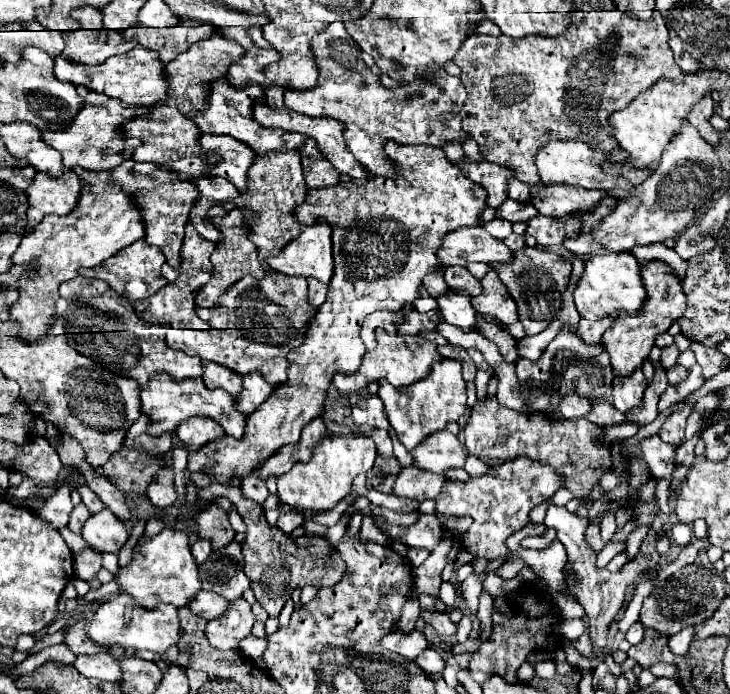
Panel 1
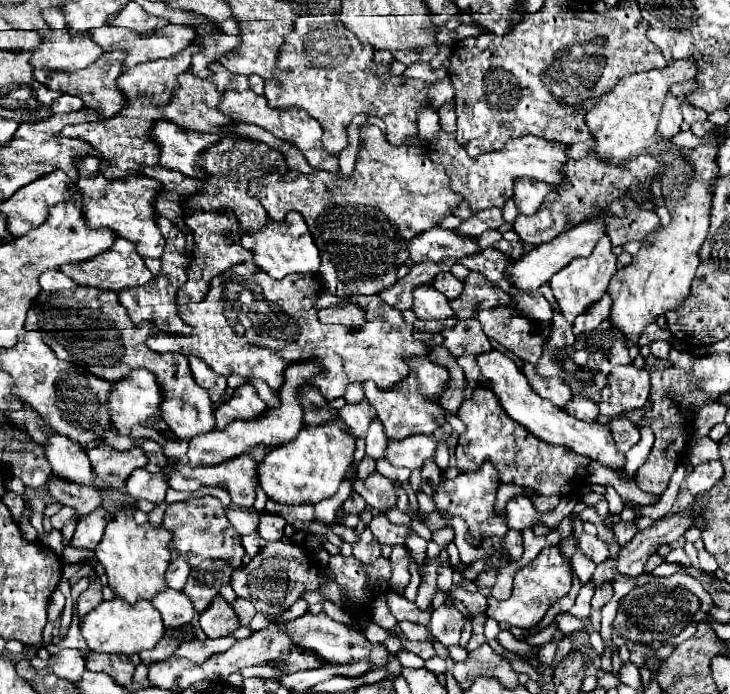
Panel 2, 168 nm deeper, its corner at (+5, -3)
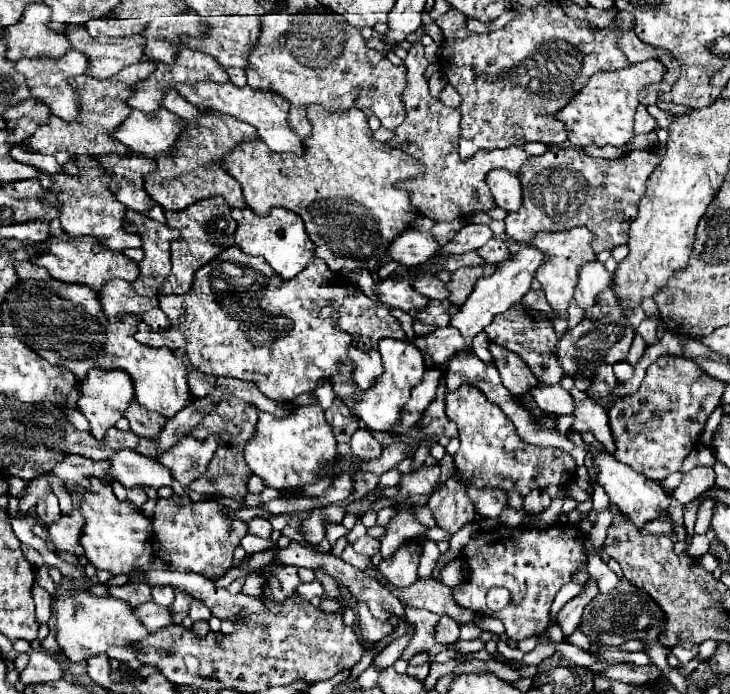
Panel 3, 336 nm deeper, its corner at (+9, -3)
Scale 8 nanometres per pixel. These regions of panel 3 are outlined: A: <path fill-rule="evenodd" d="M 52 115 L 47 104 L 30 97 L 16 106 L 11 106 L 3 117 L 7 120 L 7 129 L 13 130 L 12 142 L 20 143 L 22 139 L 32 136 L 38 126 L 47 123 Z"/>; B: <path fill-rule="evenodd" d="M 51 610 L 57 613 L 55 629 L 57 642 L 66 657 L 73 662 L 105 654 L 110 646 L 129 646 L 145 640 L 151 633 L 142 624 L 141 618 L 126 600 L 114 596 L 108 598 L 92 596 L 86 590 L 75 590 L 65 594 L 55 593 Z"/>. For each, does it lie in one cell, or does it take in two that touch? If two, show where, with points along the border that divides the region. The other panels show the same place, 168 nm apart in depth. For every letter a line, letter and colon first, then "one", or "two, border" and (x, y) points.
A: one
B: one

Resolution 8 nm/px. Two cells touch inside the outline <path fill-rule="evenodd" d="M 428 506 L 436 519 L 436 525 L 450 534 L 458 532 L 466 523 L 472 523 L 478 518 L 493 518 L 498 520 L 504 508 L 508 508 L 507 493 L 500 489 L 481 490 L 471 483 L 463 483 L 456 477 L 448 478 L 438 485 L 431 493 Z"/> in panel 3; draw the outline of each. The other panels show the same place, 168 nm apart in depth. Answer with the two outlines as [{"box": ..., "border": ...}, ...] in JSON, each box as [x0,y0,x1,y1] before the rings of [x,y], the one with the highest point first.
[{"box":[428,477,478,534],"border":[[[456,477],[448,478],[432,491],[428,506],[436,519],[436,525],[450,534],[478,519],[477,507],[465,483]]]},{"box":[465,483,508,520],"border":[[[465,483],[467,492],[477,507],[478,518],[493,518],[498,520],[504,508],[508,508],[507,493],[500,489],[481,490],[478,487]]]}]

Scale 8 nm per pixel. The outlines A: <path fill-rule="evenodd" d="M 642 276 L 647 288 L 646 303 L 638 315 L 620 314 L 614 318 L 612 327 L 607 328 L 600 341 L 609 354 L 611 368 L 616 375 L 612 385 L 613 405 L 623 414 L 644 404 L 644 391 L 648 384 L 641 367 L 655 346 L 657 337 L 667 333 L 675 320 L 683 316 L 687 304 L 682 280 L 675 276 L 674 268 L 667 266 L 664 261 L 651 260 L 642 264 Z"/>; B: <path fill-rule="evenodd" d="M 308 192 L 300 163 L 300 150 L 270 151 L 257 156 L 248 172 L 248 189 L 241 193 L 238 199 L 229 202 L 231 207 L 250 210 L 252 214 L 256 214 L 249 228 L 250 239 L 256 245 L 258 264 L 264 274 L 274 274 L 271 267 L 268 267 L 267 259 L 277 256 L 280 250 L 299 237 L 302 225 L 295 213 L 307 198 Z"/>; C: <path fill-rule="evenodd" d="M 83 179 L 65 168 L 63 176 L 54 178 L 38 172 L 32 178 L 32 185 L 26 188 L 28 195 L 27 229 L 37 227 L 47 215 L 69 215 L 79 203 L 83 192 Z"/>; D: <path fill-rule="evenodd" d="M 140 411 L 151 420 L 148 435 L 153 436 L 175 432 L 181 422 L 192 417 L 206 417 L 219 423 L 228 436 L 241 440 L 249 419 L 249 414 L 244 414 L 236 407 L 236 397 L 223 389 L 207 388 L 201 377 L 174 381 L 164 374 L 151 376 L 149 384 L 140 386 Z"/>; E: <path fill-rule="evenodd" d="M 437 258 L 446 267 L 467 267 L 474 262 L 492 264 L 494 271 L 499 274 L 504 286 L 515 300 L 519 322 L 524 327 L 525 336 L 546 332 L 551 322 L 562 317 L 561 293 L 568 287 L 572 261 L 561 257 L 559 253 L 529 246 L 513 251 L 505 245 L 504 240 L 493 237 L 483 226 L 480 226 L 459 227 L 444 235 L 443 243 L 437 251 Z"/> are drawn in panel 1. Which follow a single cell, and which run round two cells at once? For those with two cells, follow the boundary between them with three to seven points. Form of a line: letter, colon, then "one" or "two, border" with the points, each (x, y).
A: two, border (640, 368), (635, 369), (628, 375), (616, 376)
B: one
C: one
D: one
E: two, border (514, 251), (512, 253), (513, 258), (509, 262), (494, 262), (492, 264)

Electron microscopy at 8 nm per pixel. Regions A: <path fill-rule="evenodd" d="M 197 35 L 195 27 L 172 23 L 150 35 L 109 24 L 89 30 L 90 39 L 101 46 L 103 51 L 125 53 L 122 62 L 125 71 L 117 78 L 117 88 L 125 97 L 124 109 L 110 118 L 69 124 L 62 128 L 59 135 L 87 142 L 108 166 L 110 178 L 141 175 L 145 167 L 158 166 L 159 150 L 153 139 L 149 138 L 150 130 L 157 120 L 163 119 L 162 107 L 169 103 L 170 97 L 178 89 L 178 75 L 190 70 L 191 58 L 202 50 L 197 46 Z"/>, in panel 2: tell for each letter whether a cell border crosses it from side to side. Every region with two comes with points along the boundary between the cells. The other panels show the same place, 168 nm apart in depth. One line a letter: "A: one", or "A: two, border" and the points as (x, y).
A: two, border (195, 42), (172, 56), (140, 62), (125, 69)

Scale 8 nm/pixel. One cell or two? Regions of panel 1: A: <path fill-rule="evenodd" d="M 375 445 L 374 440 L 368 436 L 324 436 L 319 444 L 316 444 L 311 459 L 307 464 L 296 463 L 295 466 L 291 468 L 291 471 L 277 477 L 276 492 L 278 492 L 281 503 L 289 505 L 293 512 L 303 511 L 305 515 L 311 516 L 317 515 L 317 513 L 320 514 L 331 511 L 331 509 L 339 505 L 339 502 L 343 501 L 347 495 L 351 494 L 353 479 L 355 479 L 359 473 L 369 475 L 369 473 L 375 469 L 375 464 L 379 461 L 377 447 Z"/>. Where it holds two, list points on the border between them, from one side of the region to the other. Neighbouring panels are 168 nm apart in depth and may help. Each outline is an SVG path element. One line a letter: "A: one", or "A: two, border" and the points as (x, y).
A: one

